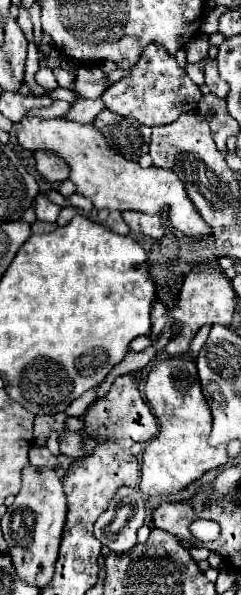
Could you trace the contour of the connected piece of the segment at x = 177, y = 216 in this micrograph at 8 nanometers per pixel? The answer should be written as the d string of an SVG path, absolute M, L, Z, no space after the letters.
M24 116L16 126L16 138L18 142L30 150L50 150L54 154L58 154L60 158L64 158L72 172L70 172L70 180L76 184L76 192L86 196L94 208L102 210L136 210L136 212L144 212L150 216L164 216L168 218L168 224L176 230L180 230L182 234L190 236L190 238L206 238L212 236L212 228L200 218L198 210L194 208L192 200L186 194L184 184L180 182L180 178L172 172L172 170L164 170L164 168L140 168L138 162L126 160L120 154L116 154L110 144L106 142L106 138L102 138L102 134L96 130L94 124L78 124L78 122L70 122L64 118L50 118L50 120L42 120L42 118L30 118Z

